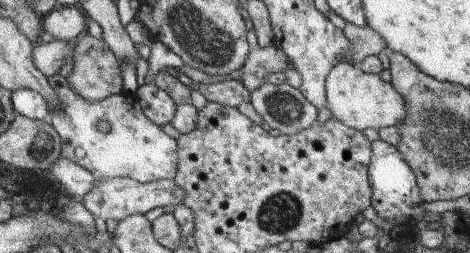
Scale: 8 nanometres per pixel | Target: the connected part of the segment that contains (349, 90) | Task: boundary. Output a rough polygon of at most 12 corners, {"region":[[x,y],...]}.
{"region":[[359,64],[326,80],[327,108],[362,132],[406,118],[403,95]]}

